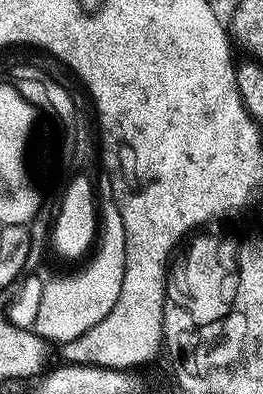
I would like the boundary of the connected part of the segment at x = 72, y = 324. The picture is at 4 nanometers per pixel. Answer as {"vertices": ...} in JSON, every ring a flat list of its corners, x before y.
{"vertices":[[106,175,95,182,98,209,97,254,77,272,48,279,42,288,40,305,33,330,43,340,62,344,81,337,111,312,122,290,123,270,126,269,126,226,114,200,114,191]]}

